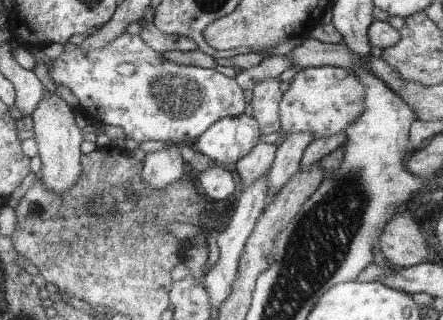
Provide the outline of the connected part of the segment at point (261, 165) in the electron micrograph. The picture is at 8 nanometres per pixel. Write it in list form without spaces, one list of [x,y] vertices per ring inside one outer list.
[[[261,141],[245,158],[241,158],[233,164],[244,187],[251,185],[256,179],[268,173],[275,159],[277,148],[275,144]]]

